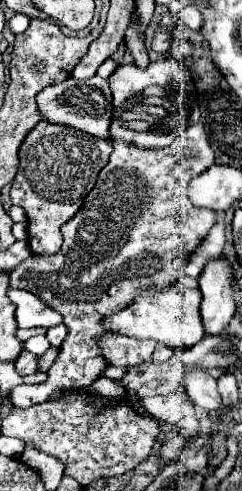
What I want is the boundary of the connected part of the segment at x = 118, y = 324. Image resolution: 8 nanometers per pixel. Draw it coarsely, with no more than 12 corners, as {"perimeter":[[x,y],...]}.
{"perimeter":[[177,281],[107,317],[109,331],[175,349],[205,337],[201,291]]}

